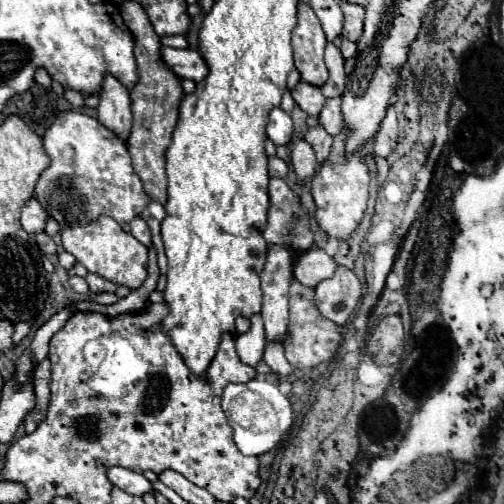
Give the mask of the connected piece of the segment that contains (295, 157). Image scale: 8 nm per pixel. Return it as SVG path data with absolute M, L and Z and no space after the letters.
M304 138L302 140L296 140L292 144L290 160L292 160L292 168L294 168L294 172L296 172L296 176L298 176L300 182L306 182L318 170L316 154L312 152L312 146Z

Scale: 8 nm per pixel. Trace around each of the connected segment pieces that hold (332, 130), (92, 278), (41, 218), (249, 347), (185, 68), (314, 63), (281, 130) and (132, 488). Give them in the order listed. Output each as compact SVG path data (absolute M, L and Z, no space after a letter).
M328 98L322 112L320 112L320 124L326 128L330 136L336 136L344 128L344 116L342 116L342 98Z
M88 274L88 276L86 276L86 282L88 282L90 292L94 292L94 294L102 294L102 292L110 292L110 294L114 294L116 288L118 288L116 284L112 284L112 282L108 282L108 280L96 276L96 274Z
M36 198L28 200L28 204L22 210L22 218L20 218L22 228L30 234L36 234L46 228L46 220L48 220L48 212L44 210L44 206Z
M254 314L250 318L250 330L236 336L236 352L244 364L256 366L262 360L264 346L266 346L266 340L264 340L262 316Z
M162 48L162 60L180 78L200 82L200 80L204 80L204 76L208 76L208 66L204 64L204 58L200 56L198 50L192 50L192 48L186 48L186 50Z
M298 4L298 24L292 32L292 46L294 62L302 74L302 82L320 88L328 80L328 70L324 64L326 44L328 40L314 10L308 4Z
M274 108L270 112L270 122L268 122L268 138L278 146L278 144L288 144L292 140L292 118L288 112L282 108Z
M114 466L114 468L108 470L108 478L114 486L118 486L120 490L124 490L128 494L134 494L134 496L144 496L144 494L154 494L156 492L152 482L144 474L132 472L128 468Z

